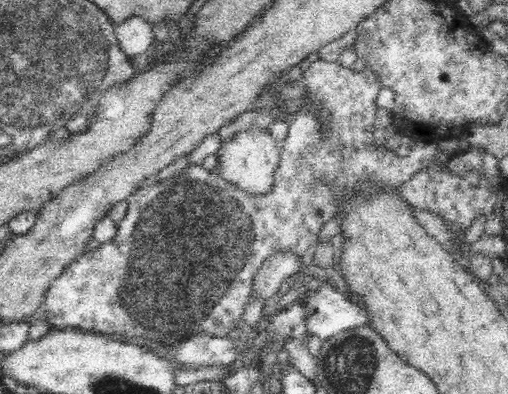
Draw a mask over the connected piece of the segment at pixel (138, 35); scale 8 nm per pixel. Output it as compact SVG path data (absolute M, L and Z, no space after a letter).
M131 17L127 22L115 25L114 31L128 60L145 54L153 42L152 27L141 17Z

